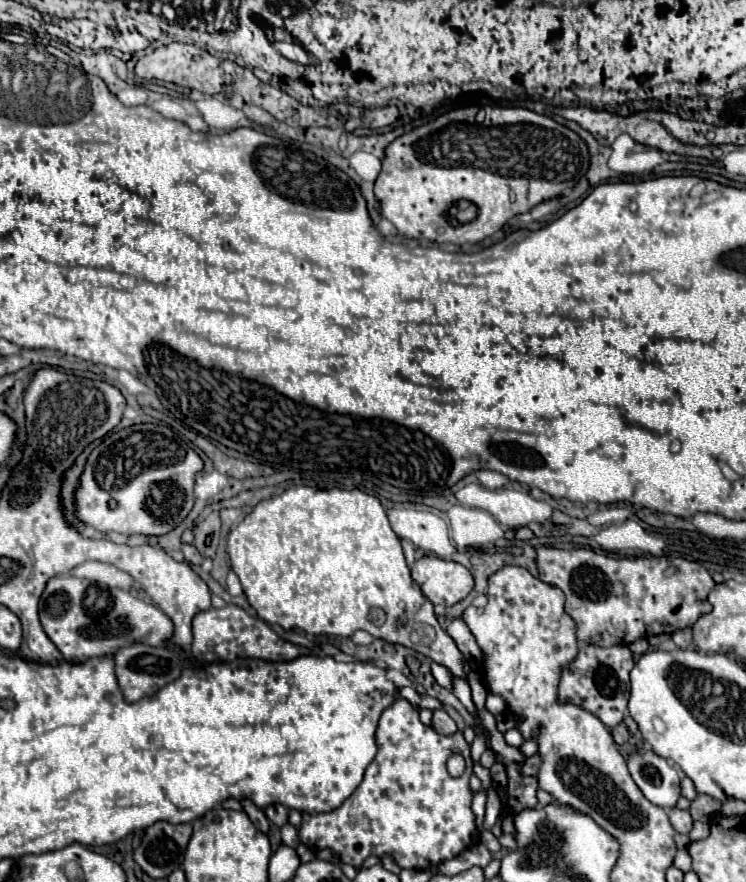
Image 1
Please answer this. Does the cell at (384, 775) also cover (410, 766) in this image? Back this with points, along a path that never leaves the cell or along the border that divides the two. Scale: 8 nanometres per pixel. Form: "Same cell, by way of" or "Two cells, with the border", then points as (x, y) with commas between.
Same cell, by way of (397, 772)

